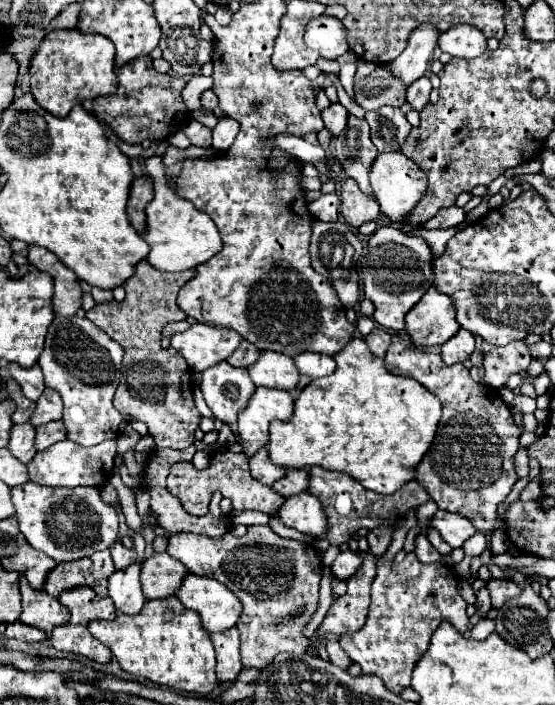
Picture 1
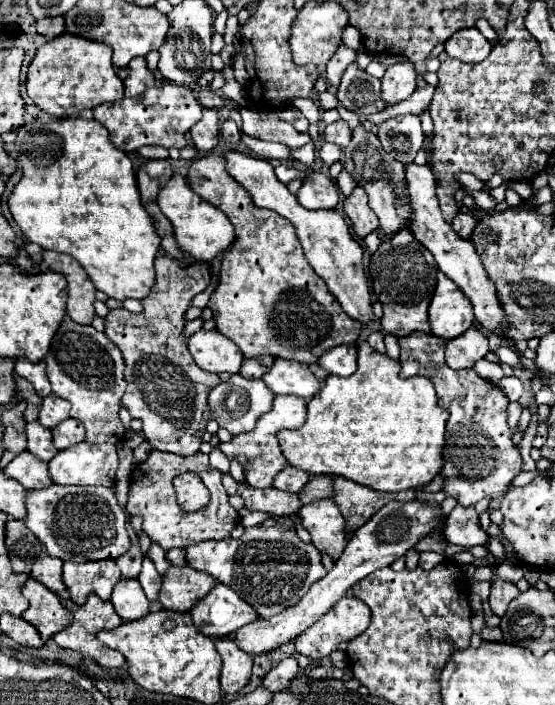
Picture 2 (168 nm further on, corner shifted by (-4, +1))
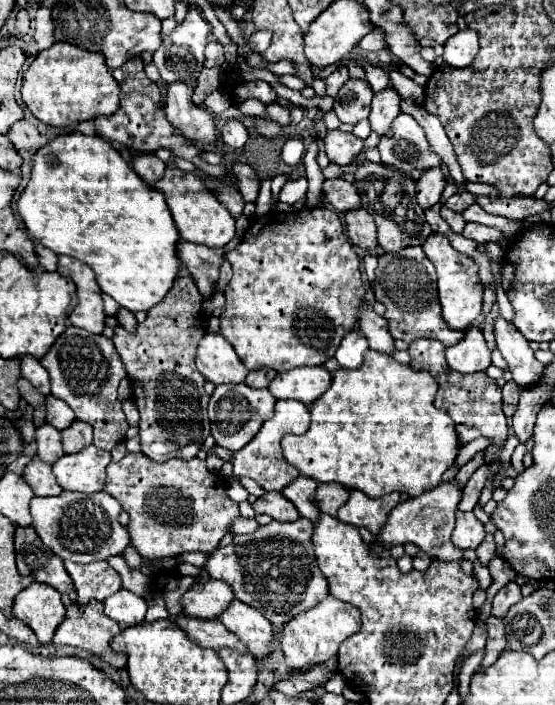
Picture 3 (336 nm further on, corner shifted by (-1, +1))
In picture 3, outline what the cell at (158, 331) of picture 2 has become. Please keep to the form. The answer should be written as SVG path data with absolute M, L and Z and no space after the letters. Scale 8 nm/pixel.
M190 276L176 280L174 288L168 292L160 306L154 306L148 312L148 318L138 324L136 334L126 332L122 326L114 330L114 346L126 366L128 378L134 390L134 402L140 412L140 442L142 454L154 462L166 462L170 458L188 460L194 458L202 448L204 440L210 436L210 422L206 414L208 394L204 392L204 376L196 370L196 346L204 338L204 314L202 314L202 296L196 288L196 282Z

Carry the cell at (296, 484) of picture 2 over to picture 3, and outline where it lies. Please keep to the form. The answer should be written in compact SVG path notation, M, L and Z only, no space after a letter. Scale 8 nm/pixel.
M300 476L296 478L288 488L284 488L284 496L298 508L300 516L308 518L312 522L312 526L316 526L318 518L320 518L320 510L316 506L316 482L312 478L306 478L306 476Z

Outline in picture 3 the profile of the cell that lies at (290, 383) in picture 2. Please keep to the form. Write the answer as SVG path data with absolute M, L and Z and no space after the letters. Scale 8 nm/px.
M320 366L320 368L296 368L288 370L284 374L278 374L270 382L270 392L280 398L292 398L302 404L312 404L318 400L330 386L332 374Z

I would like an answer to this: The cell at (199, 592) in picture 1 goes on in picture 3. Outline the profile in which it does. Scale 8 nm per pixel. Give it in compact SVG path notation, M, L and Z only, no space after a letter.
M234 600L232 606L218 618L232 634L244 642L244 646L250 650L256 664L260 664L264 658L272 654L270 642L274 638L272 624L260 614L260 610Z

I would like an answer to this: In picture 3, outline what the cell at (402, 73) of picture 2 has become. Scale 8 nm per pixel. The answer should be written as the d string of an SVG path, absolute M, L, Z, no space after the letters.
M388 88L374 94L368 120L378 136L384 136L388 132L388 126L392 126L392 120L398 114L400 114L400 94L396 90Z

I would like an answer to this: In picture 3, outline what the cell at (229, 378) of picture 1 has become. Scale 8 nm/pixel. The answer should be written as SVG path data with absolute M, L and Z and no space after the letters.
M220 384L216 386L214 394L210 396L208 416L212 422L212 436L214 442L226 450L240 450L244 448L262 428L262 424L274 414L276 398L272 398L270 390L254 390L246 384Z

